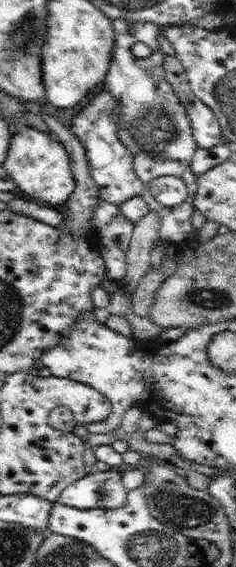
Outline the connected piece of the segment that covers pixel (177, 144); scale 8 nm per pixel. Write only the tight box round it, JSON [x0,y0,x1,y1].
[104,18,198,244]

